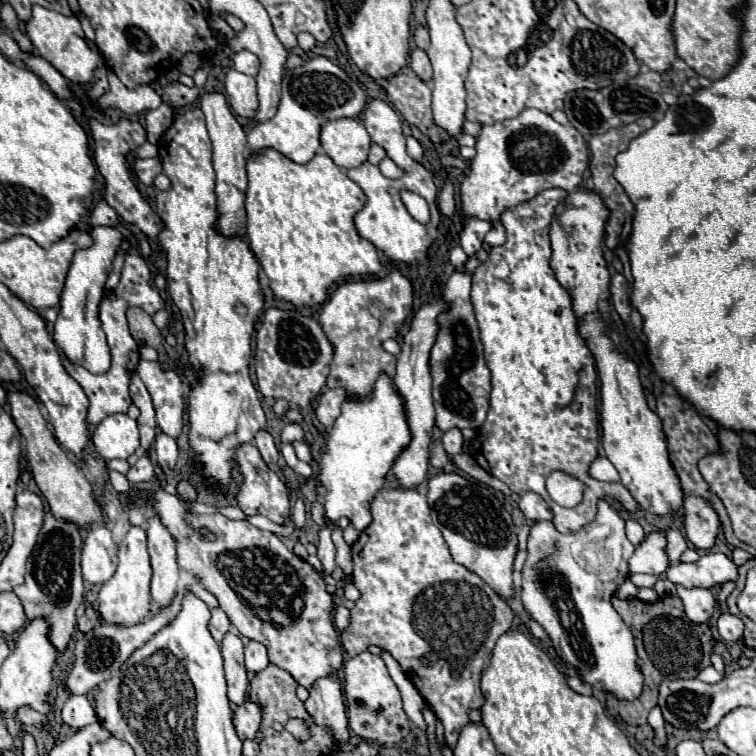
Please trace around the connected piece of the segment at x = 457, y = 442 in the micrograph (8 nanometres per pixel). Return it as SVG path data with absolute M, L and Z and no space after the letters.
M450 429L442 435L442 445L450 457L454 457L462 451L462 443L464 443L464 439L462 439L460 429Z

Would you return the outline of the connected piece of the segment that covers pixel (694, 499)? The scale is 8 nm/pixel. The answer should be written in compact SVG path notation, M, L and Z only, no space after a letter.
M698 495L684 497L684 529L686 539L696 549L710 549L716 541L720 529L720 517L708 499L700 499Z

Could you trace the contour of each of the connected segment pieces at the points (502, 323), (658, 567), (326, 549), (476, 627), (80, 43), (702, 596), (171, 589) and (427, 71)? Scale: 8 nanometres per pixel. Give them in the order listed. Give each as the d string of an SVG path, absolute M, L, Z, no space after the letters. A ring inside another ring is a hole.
M546 189L538 193L534 199L504 211L500 221L506 227L506 243L502 247L492 247L488 259L480 263L472 275L472 307L480 325L480 339L484 343L486 365L490 367L490 373L492 373L490 411L488 411L484 429L478 433L478 437L472 443L472 453L478 465L486 469L490 475L504 481L510 487L510 491L518 495L522 495L524 491L534 491L542 495L542 499L554 511L552 523L560 533L576 533L580 531L580 527L584 527L584 523L590 523L596 517L596 503L600 497L612 497L620 501L630 513L640 511L640 505L636 503L636 499L632 499L630 491L622 483L604 483L588 475L590 463L598 457L596 445L600 445L598 413L596 413L596 371L584 369L588 365L594 365L594 359L588 347L584 345L584 339L578 333L570 295L556 281L550 269L548 231L550 231L554 207L564 197L566 197L564 189ZM530 347L534 349L532 351L534 359L526 359L526 353L530 353ZM578 373L580 373L580 385L576 389ZM556 469L566 471L586 483L586 497L578 507L564 509L550 499L544 487L544 481Z
M656 529L636 547L634 555L630 557L630 573L654 573L660 575L670 565L666 553L666 533Z
M322 525L320 527L320 543L318 543L318 557L324 565L324 573L332 573L336 563L334 563L334 557L336 557L336 545L332 543L332 529Z
M384 489L374 497L370 511L374 517L372 525L364 529L352 545L352 583L360 591L360 599L356 599L350 609L350 625L340 633L340 643L350 657L364 653L370 645L378 645L388 651L400 663L406 677L416 685L424 701L432 707L434 715L442 721L446 729L446 743L454 745L458 741L460 727L464 727L470 719L468 713L454 713L448 705L444 705L442 695L450 685L456 685L462 679L472 679L476 685L472 709L480 709L484 705L480 679L488 669L496 639L512 629L514 613L508 603L476 573L454 563L442 531L432 523L426 495L416 489Z
M40 5L32 7L32 19L26 23L26 35L32 41L36 53L52 63L68 81L72 83L88 83L94 75L94 69L104 65L102 55L96 53L84 39L84 31L76 15L62 15Z
M676 585L676 589L678 589L678 595L684 603L684 611L690 621L706 623L714 615L716 601L714 601L714 595L710 589L704 589L704 587L686 589L680 585Z
M152 517L148 521L148 553L152 561L152 595L154 603L160 607L168 607L176 593L176 581L178 581L178 563L176 563L176 549L174 549L174 537L168 533L168 529L160 523L158 517Z
M414 49L412 55L410 55L410 67L420 79L424 79L424 81L432 79L432 65L430 65L430 59L428 59L426 51Z

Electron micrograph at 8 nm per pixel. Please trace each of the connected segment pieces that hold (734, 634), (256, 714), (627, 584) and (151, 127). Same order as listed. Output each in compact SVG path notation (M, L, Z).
M728 611L718 617L716 627L718 627L718 633L722 635L722 639L726 639L726 641L738 641L744 633L744 621Z
M246 701L234 709L234 725L242 741L256 739L258 727L262 723L262 713L264 713L264 707L260 707L260 703L256 701Z
M626 579L626 581L618 587L616 597L622 597L622 599L634 599L634 597L636 597L636 593L638 593L636 585L634 585L630 579Z
M162 103L158 109L152 109L146 113L146 131L148 131L148 141L158 143L160 135L172 125L172 107Z

